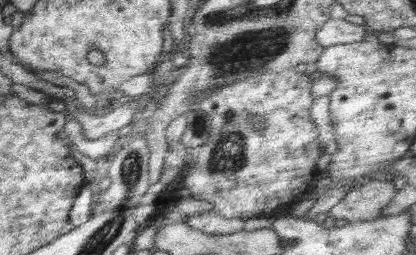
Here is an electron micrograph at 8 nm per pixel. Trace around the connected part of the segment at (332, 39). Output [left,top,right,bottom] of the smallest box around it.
[316,19,366,47]

